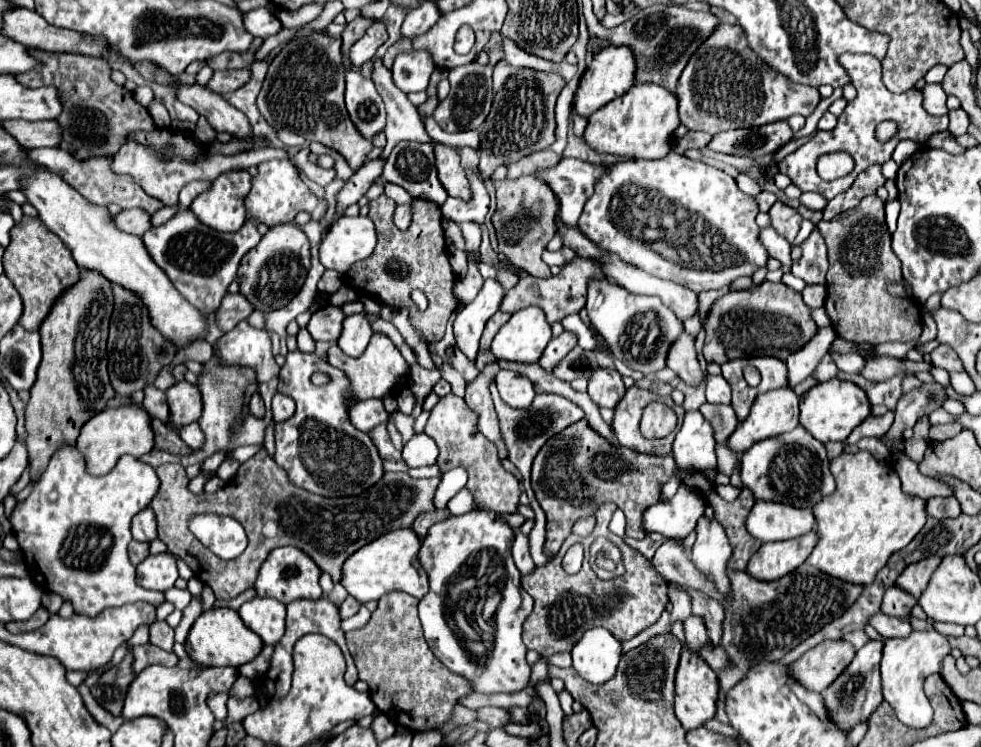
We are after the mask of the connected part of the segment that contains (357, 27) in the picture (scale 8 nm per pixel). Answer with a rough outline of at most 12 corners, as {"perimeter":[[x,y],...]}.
{"perimeter":[[356,16],[342,32],[344,66],[350,68],[348,48],[376,20]]}

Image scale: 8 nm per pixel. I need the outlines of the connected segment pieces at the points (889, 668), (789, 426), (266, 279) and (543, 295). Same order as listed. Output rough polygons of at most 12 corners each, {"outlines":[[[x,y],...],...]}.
{"outlines":[[[946,636],[888,638],[882,696],[898,720],[926,728],[934,710],[924,680],[950,654]],[[790,388],[754,400],[726,446],[742,456],[754,442],[798,426]],[[296,224],[274,226],[238,268],[240,294],[268,314],[310,270]],[[574,258],[558,276],[520,278],[500,310],[526,306],[548,324],[584,308],[588,284],[606,280],[602,262]]]}

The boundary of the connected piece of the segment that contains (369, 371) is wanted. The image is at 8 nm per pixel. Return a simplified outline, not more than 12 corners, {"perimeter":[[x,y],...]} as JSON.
{"perimeter":[[384,334],[360,358],[336,344],[328,362],[348,374],[358,400],[394,390],[406,360]]}

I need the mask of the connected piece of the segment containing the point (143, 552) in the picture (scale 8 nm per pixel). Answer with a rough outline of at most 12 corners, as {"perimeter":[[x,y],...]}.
{"perimeter":[[130,542],[128,556],[138,566],[148,554],[148,542]]}

